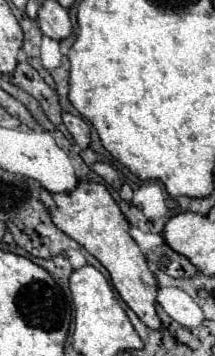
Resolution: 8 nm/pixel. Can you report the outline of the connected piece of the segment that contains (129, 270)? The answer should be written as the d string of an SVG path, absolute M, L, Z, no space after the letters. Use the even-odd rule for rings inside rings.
M81 183L69 195L53 195L57 209L51 211L53 223L87 249L111 275L111 281L121 299L137 313L137 317L151 329L161 329L161 321L155 311L157 279L147 265L147 257L137 249L129 233L129 223L121 213L111 193L101 183Z

